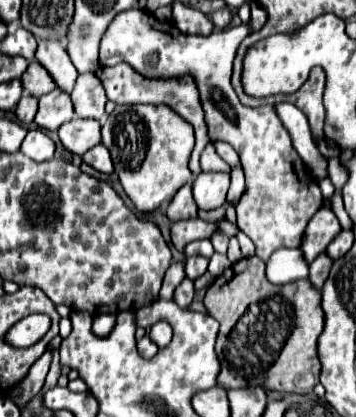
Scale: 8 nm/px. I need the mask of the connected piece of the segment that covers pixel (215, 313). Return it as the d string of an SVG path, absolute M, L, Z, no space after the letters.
M257 256L243 258L229 266L215 282L207 288L205 306L209 314L221 324L217 336L217 356L221 362L219 386L241 388L241 386L265 386L275 392L299 392L307 394L319 382L321 362L317 354L317 338L325 326L325 314L321 308L321 290L313 288L309 280L297 280L291 284L275 286L265 276L265 262Z

